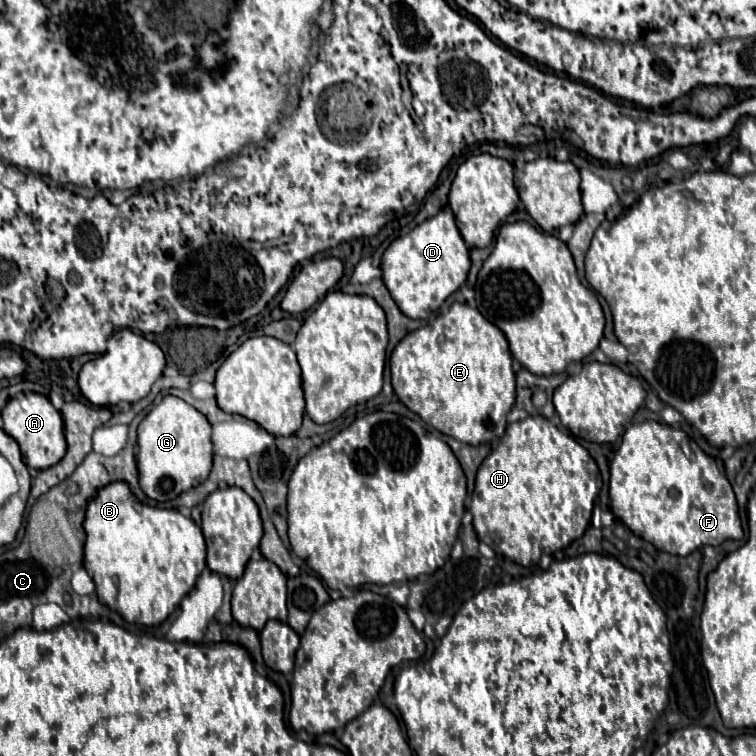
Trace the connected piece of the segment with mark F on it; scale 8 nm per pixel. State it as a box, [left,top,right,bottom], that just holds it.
[610,421,742,555]

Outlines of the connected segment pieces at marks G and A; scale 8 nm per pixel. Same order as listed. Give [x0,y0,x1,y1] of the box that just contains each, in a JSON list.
[[138,397,212,501],[2,393,66,469]]

